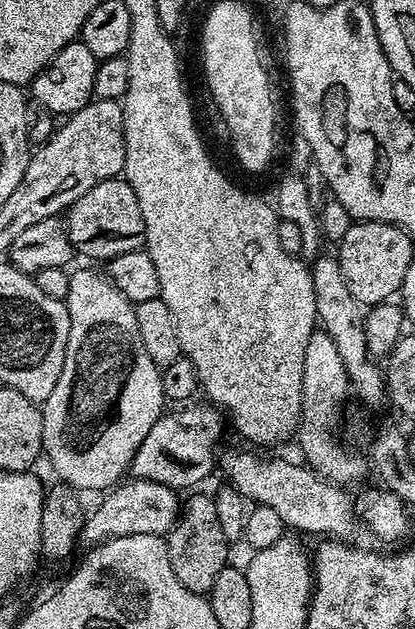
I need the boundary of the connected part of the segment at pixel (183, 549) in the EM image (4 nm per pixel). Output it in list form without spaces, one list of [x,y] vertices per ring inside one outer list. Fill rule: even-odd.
[[[208,495],[193,496],[183,504],[183,511],[176,526],[167,534],[171,570],[175,570],[175,578],[187,586],[187,590],[207,594],[211,586],[215,586],[215,578],[219,570],[229,563],[230,541],[223,538],[223,530],[217,521],[215,502]]]

